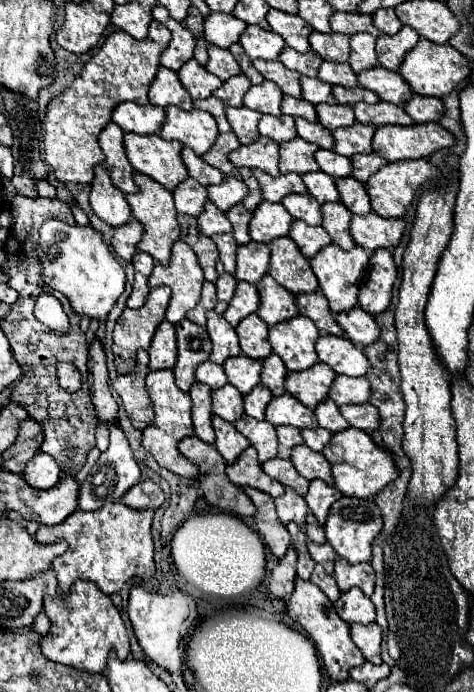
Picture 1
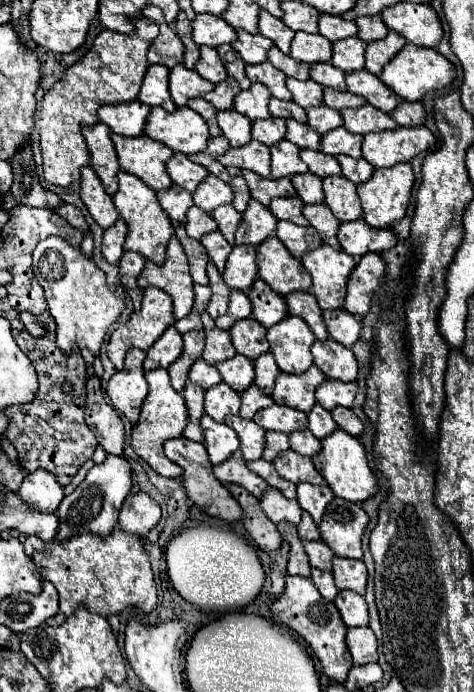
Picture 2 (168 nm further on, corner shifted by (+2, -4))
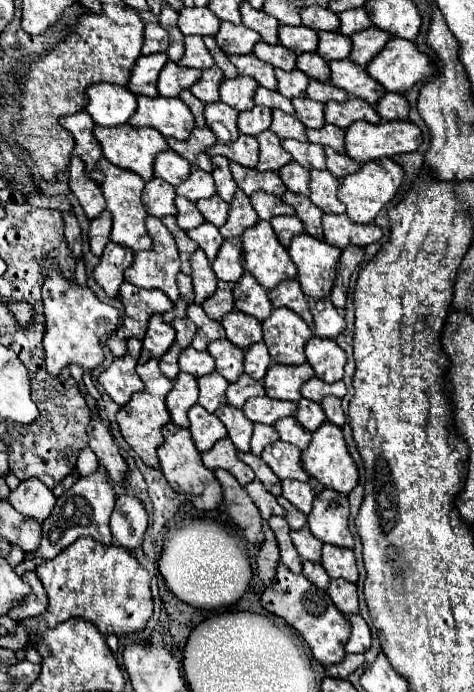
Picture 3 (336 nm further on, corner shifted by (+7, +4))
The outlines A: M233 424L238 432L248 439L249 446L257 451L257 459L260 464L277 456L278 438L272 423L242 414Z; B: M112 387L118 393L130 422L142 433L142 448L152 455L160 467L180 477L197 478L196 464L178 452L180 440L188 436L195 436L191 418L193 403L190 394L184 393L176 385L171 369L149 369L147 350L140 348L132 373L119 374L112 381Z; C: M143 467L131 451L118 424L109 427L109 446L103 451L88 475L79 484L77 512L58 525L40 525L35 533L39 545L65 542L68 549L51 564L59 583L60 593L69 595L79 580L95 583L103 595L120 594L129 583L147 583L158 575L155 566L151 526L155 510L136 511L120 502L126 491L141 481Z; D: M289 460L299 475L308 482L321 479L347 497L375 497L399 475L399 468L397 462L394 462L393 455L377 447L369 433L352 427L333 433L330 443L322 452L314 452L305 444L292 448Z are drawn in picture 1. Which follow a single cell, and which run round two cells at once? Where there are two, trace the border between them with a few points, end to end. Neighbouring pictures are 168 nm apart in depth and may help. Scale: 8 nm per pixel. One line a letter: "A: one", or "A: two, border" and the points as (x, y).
A: one
B: two, border (150, 369), (145, 375), (144, 383), (153, 416), (142, 431)
C: two, border (119, 502), (107, 502), (97, 510), (78, 511)
D: two, border (322, 452), (321, 454), (329, 464), (333, 485)

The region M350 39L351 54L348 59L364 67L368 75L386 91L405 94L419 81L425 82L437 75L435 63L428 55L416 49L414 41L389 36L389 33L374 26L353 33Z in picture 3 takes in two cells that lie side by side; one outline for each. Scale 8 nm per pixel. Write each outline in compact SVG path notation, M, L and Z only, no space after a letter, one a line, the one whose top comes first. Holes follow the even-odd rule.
M378 27L357 31L351 36L351 54L348 59L364 67L385 47L389 41L389 33L381 31Z
M392 36L364 69L386 91L401 94L438 71L429 56L416 49L414 41Z

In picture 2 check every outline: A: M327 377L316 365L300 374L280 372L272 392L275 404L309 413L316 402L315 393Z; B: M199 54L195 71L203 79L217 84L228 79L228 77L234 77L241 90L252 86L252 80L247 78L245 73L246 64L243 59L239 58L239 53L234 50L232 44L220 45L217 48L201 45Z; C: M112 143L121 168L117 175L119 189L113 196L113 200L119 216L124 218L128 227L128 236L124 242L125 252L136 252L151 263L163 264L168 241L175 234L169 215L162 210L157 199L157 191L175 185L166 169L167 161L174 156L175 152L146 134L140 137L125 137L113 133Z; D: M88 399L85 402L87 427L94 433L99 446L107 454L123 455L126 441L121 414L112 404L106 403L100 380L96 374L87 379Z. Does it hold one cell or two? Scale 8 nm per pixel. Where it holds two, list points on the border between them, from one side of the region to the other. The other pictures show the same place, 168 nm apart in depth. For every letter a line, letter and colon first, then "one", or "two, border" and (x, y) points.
A: one
B: two, border (216, 48), (215, 51), (229, 76)
C: two, border (121, 170), (123, 169), (135, 174), (156, 191)
D: one

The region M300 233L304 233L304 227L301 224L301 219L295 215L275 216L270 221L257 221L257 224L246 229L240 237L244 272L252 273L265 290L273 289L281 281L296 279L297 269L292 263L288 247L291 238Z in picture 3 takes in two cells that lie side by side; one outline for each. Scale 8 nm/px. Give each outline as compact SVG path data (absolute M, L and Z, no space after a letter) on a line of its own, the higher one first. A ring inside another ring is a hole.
M295 215L291 216L275 216L270 219L271 227L279 243L283 247L288 248L291 242L291 238L304 233L304 227L301 224L301 219Z
M257 221L240 239L244 272L252 273L265 290L281 281L296 279L297 269L288 248L279 243L270 221Z

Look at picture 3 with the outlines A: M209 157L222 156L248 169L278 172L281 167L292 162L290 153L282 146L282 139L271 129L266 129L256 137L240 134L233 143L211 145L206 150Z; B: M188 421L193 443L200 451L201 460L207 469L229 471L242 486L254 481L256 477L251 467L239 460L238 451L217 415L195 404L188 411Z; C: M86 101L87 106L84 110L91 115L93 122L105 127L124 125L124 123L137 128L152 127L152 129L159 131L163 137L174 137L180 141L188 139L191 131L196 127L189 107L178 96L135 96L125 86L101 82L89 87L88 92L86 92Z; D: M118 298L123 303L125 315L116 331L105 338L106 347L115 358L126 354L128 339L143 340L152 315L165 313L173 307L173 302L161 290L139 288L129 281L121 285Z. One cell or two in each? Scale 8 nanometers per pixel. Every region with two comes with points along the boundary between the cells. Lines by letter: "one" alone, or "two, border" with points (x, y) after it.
A: two, border (255, 137), (258, 145), (258, 161), (255, 167)
B: two, border (227, 437), (219, 438), (207, 450), (200, 453)
C: two, border (137, 96), (136, 106), (127, 122)
D: one

